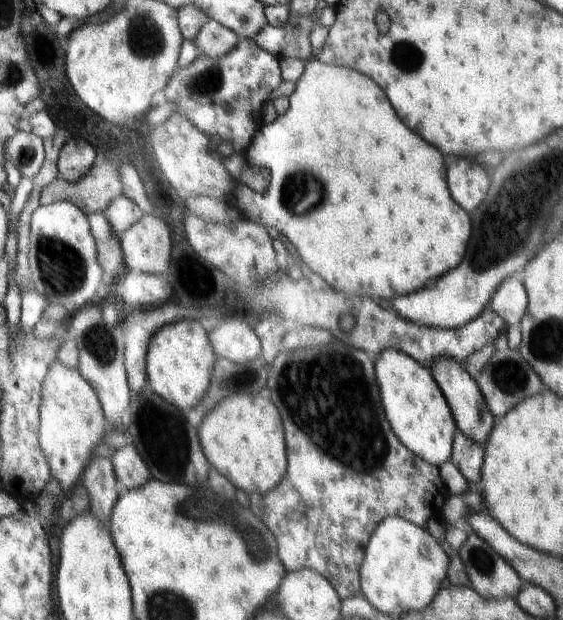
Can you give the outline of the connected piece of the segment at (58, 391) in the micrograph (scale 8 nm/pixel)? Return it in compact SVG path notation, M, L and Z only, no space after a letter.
M55 358L48 366L48 374L44 378L40 402L39 441L44 451L52 475L63 492L71 492L85 466L88 466L93 448L103 443L106 434L105 416L101 410L100 400L93 386L89 384L78 369L74 369Z

